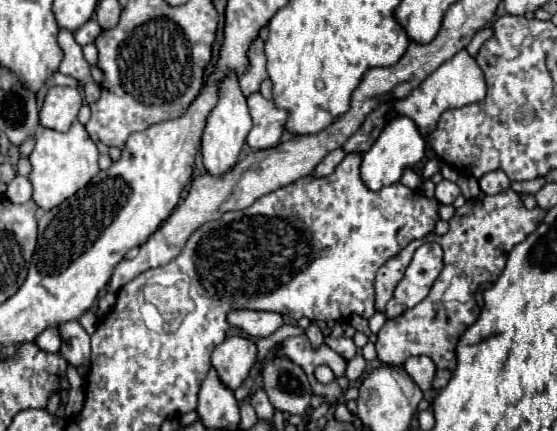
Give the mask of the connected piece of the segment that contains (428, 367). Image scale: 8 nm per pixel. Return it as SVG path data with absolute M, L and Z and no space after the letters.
M420 355L420 357L410 357L410 359L404 363L404 369L406 369L406 373L414 379L414 383L416 383L422 391L430 389L432 379L434 379L434 373L436 373L436 365L434 365L434 361L430 361L430 357L424 357L424 355Z

